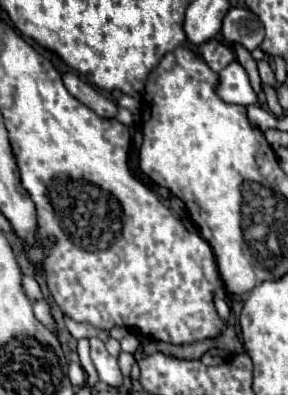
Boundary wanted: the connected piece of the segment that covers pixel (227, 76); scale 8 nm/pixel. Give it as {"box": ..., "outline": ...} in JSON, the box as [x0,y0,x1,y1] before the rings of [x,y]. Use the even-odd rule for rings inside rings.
{"box":[217,62,257,106],"outline":[[[231,62],[227,68],[219,72],[217,94],[223,102],[229,104],[239,104],[239,106],[257,104],[257,94],[253,92],[247,72],[239,62]]]}

